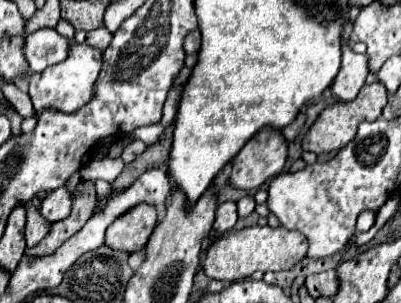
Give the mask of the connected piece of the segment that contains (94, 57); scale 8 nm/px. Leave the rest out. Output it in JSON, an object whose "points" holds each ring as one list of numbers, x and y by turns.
{"points":[[73,41,69,45,69,55,65,61,47,67,43,73,33,73,29,77,29,97,33,101,35,111,37,113,43,113,45,109,57,109,63,113,77,111,81,105,85,105,91,99,99,71,101,71,101,51]]}

